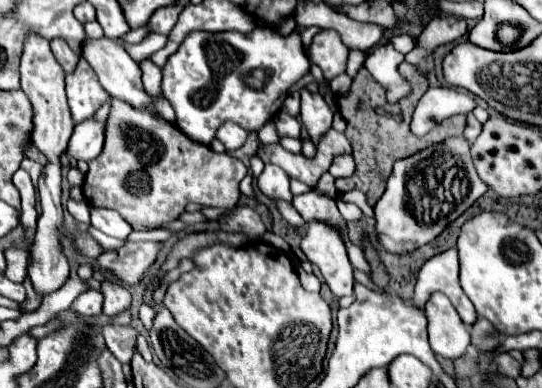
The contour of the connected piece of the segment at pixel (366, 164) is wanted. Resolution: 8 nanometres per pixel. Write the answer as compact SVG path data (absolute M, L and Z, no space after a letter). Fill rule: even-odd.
M411 65L411 85L413 85L413 91L407 99L403 99L397 107L397 113L393 113L391 109L383 109L387 107L389 103L385 101L385 91L373 81L373 77L367 73L367 69L361 69L357 73L357 77L353 79L351 83L351 89L347 95L339 95L335 101L337 101L337 107L339 107L339 113L341 117L345 119L347 123L347 129L345 129L345 137L351 141L351 147L353 147L353 157L355 157L355 173L353 177L349 179L337 179L335 181L335 187L339 193L347 193L351 189L359 189L367 195L367 201L369 205L375 205L379 201L379 197L383 195L385 191L385 181L391 173L391 167L397 159L405 159L425 147L431 147L433 143L439 143L451 135L461 135L463 129L465 129L465 123L467 123L467 115L455 115L455 117L449 117L447 121L443 121L443 125L439 125L439 129L433 129L431 133L423 135L423 137L415 137L409 129L409 121L411 121L411 113L415 109L415 103L419 101L419 97L429 89L429 81L427 81L427 75L425 71L421 71L419 67ZM365 109L373 109L371 113L373 115L367 115L367 117L373 117L371 119L371 125L369 125L369 119L363 121L365 117ZM377 109L383 109L387 113L387 117L381 117L381 113Z

